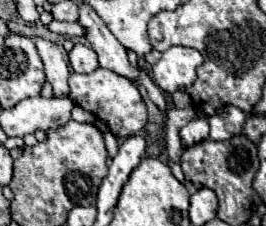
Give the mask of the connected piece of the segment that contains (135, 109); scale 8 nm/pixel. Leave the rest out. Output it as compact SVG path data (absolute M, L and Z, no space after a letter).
M98 68L90 74L72 74L68 78L68 84L70 84L68 98L76 106L94 114L98 120L106 122L106 126L110 128L110 132L116 138L130 138L146 126L146 122L148 122L146 104L138 92L138 86L132 84L130 80L126 80L124 76L118 76L116 72L110 72L106 68Z

